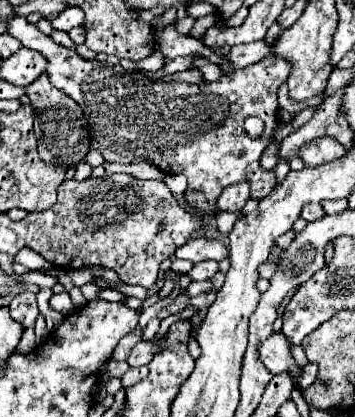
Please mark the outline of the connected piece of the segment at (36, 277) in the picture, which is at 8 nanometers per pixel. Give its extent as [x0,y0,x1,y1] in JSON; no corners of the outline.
[17,271,57,287]

